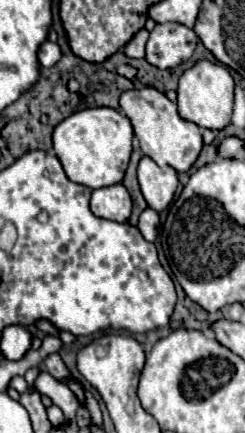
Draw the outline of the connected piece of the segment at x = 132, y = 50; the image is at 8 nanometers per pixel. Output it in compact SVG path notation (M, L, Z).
M140 29L126 45L124 45L124 53L128 57L144 57L144 45L148 41L148 31L146 29Z

